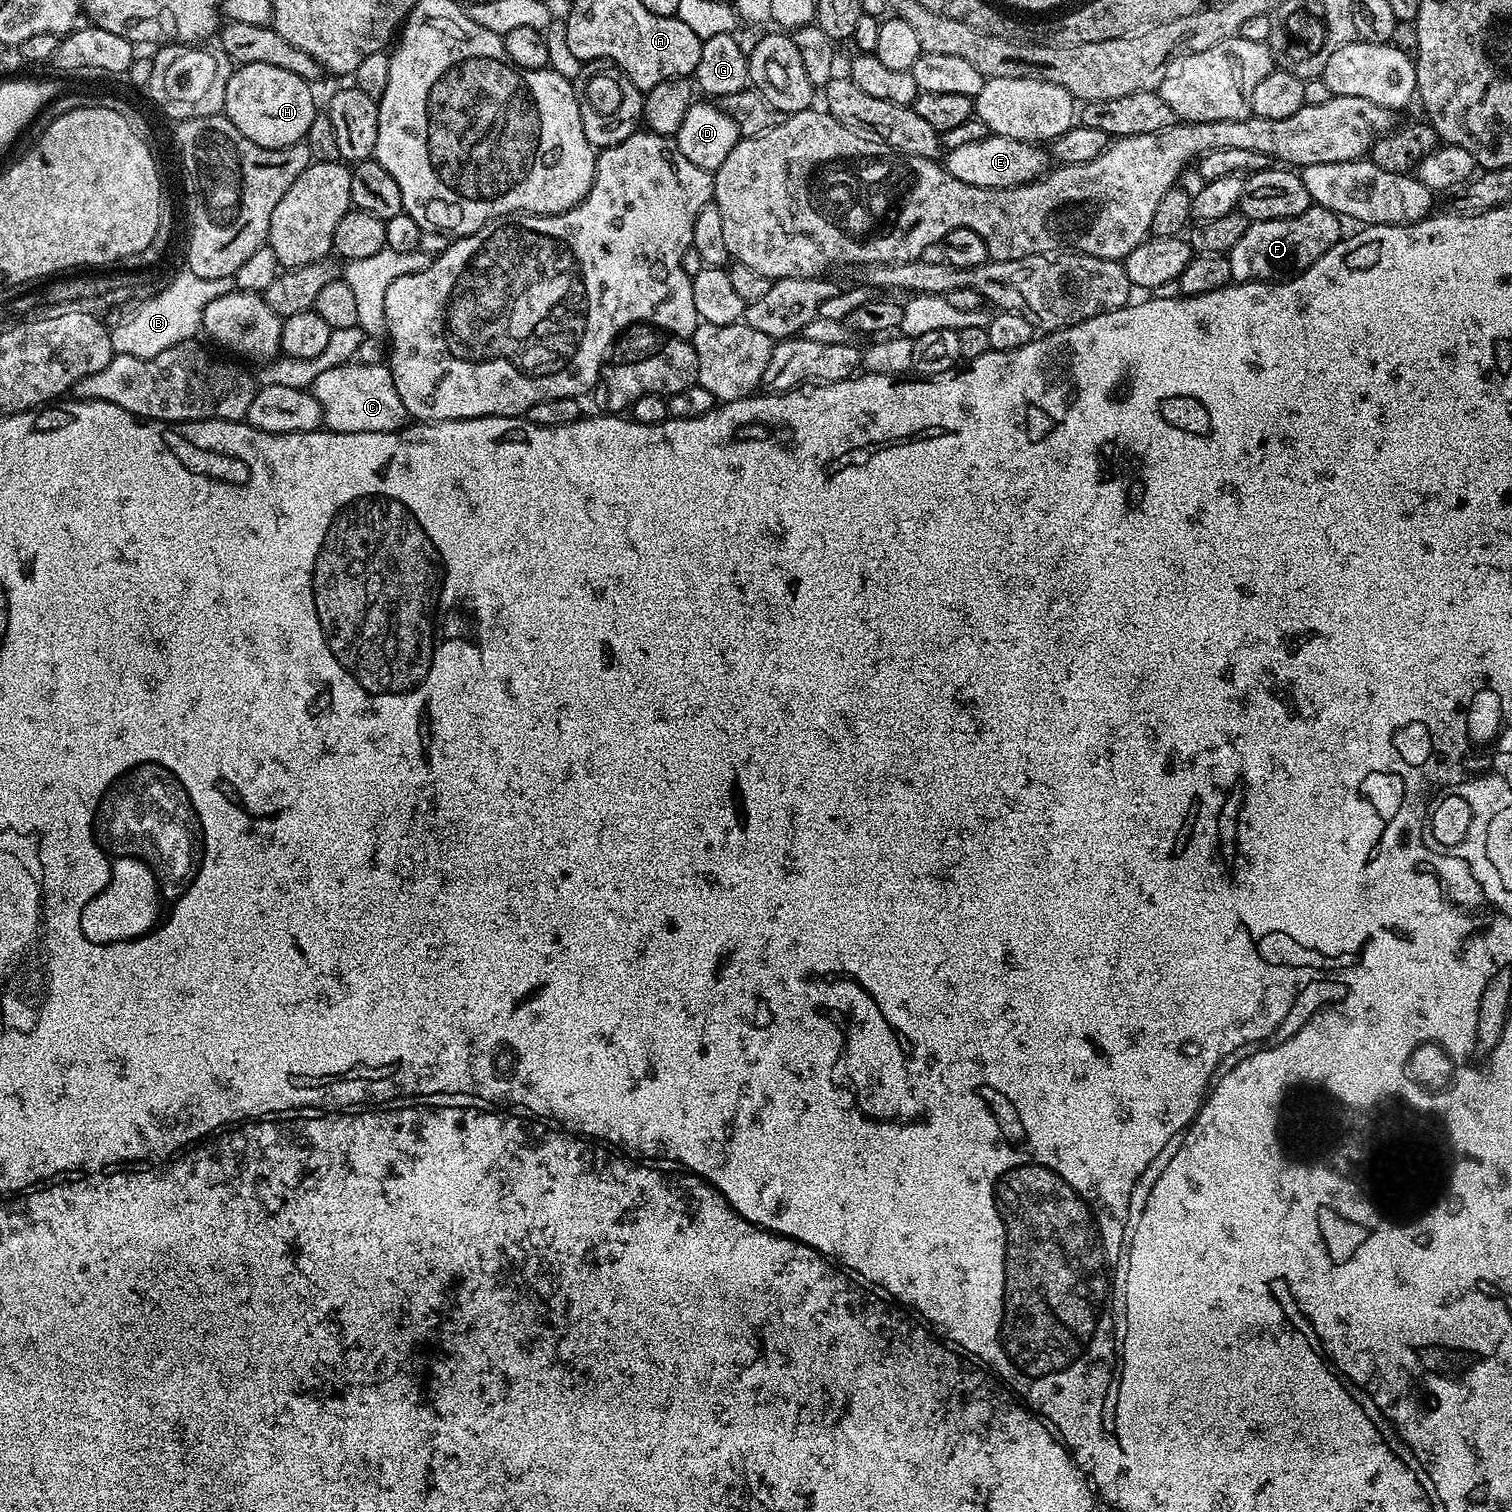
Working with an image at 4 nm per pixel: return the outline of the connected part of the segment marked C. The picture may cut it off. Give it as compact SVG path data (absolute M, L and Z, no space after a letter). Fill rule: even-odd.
M387 363L355 365L356 372L324 372L316 376L310 385L310 391L324 411L323 427L329 432L398 432L409 423L410 417L406 406L402 406L402 398L398 398L398 390L394 387L392 372Z

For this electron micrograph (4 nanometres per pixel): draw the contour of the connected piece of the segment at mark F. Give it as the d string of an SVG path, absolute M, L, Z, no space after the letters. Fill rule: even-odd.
M1319 206L1290 218L1251 221L1238 246L1227 253L1233 281L1279 282L1300 275L1339 242L1342 238L1340 223L1340 216Z

